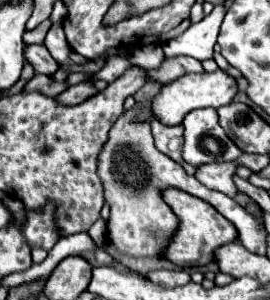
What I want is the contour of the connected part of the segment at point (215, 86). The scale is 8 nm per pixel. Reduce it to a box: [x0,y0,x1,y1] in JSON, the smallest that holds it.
[152,70,238,126]

